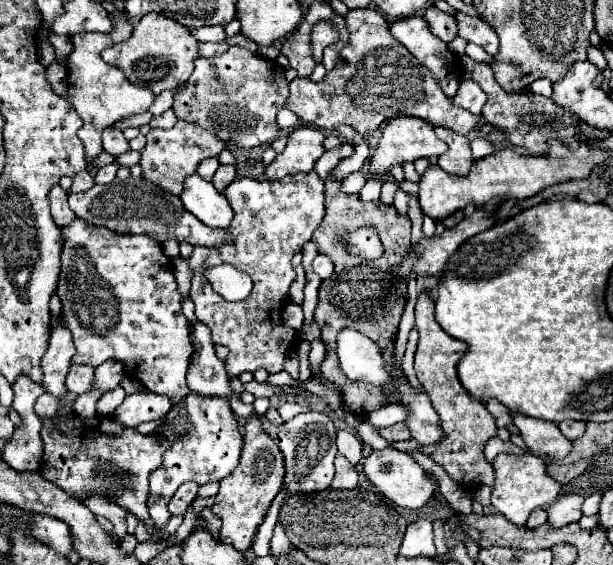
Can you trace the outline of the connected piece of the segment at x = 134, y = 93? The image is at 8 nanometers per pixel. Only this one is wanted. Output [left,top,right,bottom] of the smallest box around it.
[67,17,155,165]

